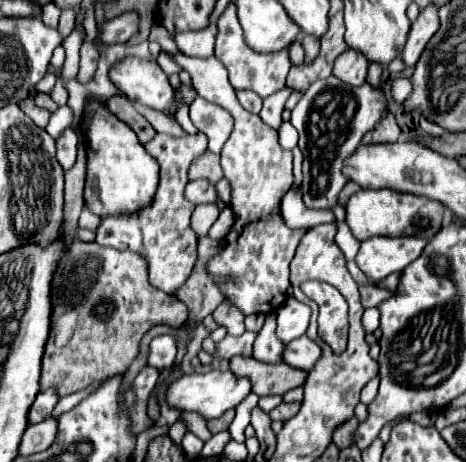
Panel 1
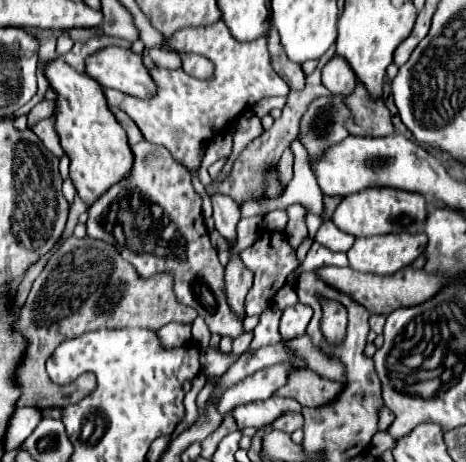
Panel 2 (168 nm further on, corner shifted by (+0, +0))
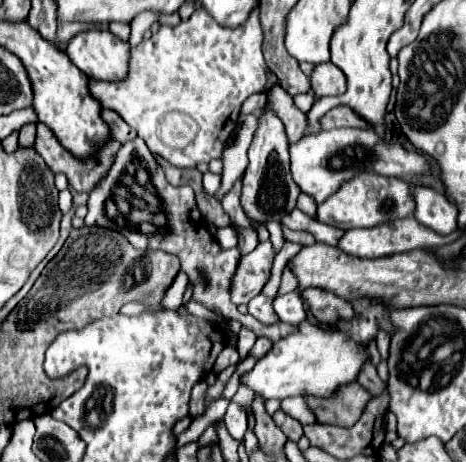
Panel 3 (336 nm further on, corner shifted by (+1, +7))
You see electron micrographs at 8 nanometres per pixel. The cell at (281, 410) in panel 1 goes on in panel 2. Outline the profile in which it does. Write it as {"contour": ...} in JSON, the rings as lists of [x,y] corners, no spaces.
{"contour":[[[288,411],[288,413],[280,415],[280,417],[272,423],[272,427],[274,427],[274,429],[282,429],[282,431],[286,431],[286,433],[292,433],[294,429],[300,429],[300,427],[302,427],[302,415]]]}

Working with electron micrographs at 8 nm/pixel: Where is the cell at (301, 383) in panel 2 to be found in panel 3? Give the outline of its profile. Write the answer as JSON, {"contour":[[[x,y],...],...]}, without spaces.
{"contour":[[[357,382],[341,388],[341,392],[335,398],[307,398],[309,408],[317,416],[321,424],[333,424],[333,426],[353,426],[361,412],[365,410],[367,402],[371,400],[371,394]]]}

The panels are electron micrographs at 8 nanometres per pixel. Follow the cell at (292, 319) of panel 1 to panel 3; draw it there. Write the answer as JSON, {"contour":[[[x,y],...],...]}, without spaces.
{"contour":[[[299,290],[289,292],[285,296],[279,296],[275,300],[275,312],[277,312],[279,320],[287,322],[287,324],[299,324],[307,318],[307,312],[303,308],[303,300],[301,300]]]}

